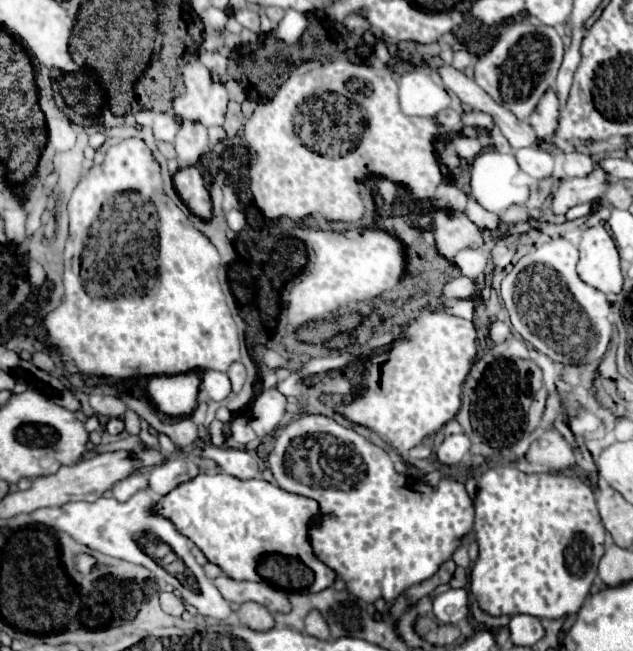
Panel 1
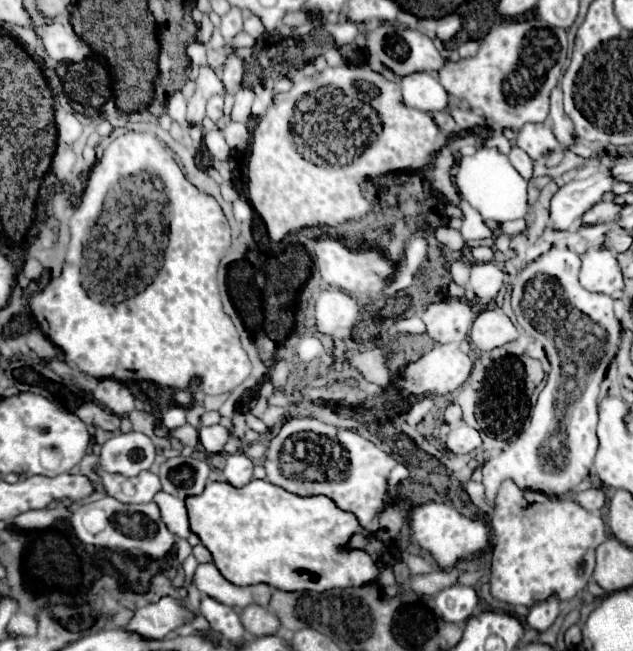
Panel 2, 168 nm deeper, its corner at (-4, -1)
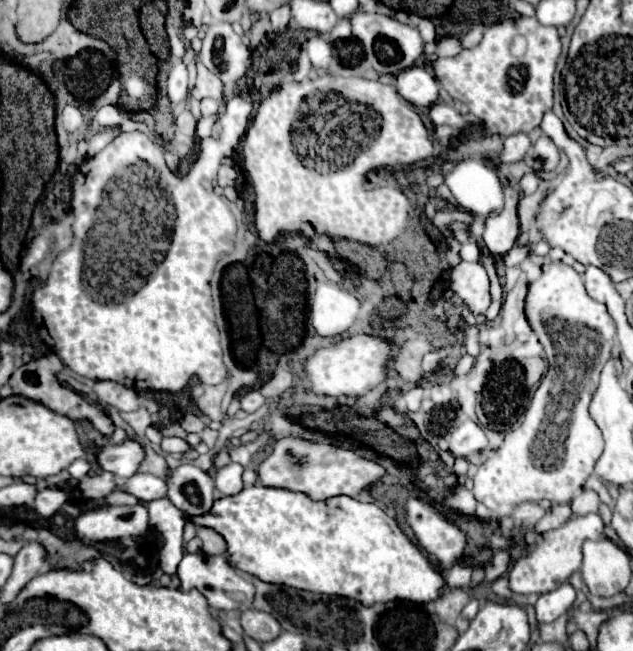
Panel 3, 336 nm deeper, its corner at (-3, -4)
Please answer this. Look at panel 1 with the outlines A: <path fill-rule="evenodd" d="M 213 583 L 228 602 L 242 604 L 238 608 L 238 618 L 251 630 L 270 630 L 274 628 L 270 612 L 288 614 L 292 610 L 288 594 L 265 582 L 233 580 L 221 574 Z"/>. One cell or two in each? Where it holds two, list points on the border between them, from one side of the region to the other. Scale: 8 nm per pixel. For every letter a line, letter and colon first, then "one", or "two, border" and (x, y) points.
A: two, border (242, 604), (249, 600), (256, 601), (269, 612)

